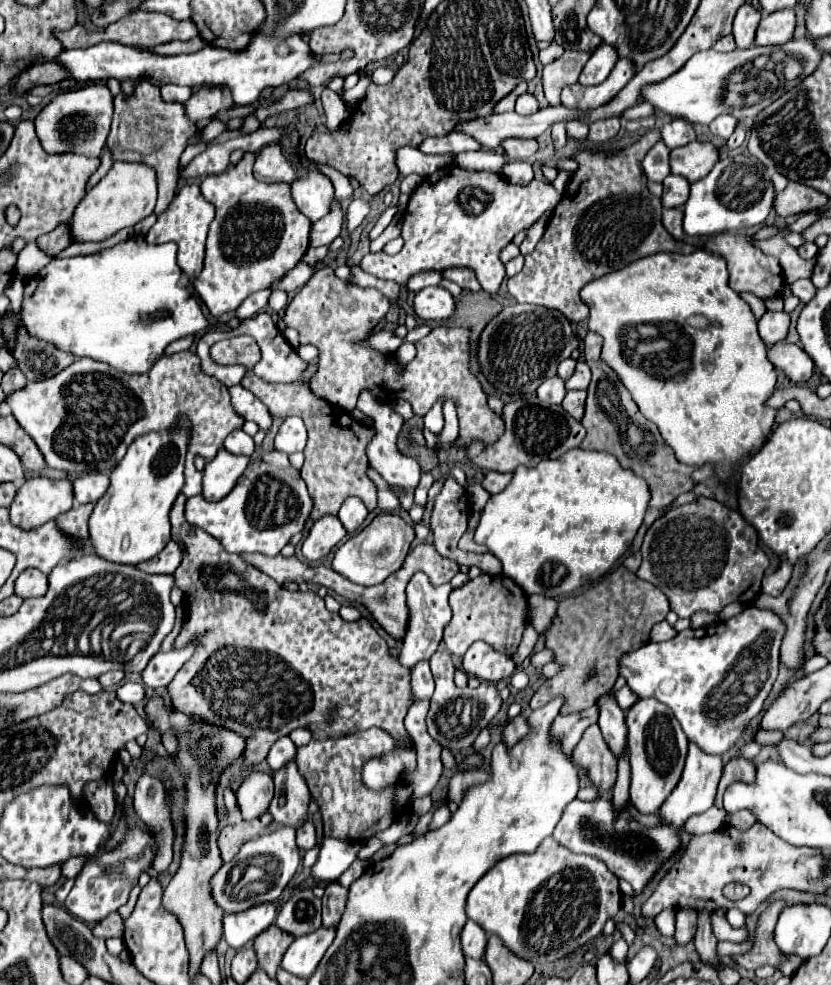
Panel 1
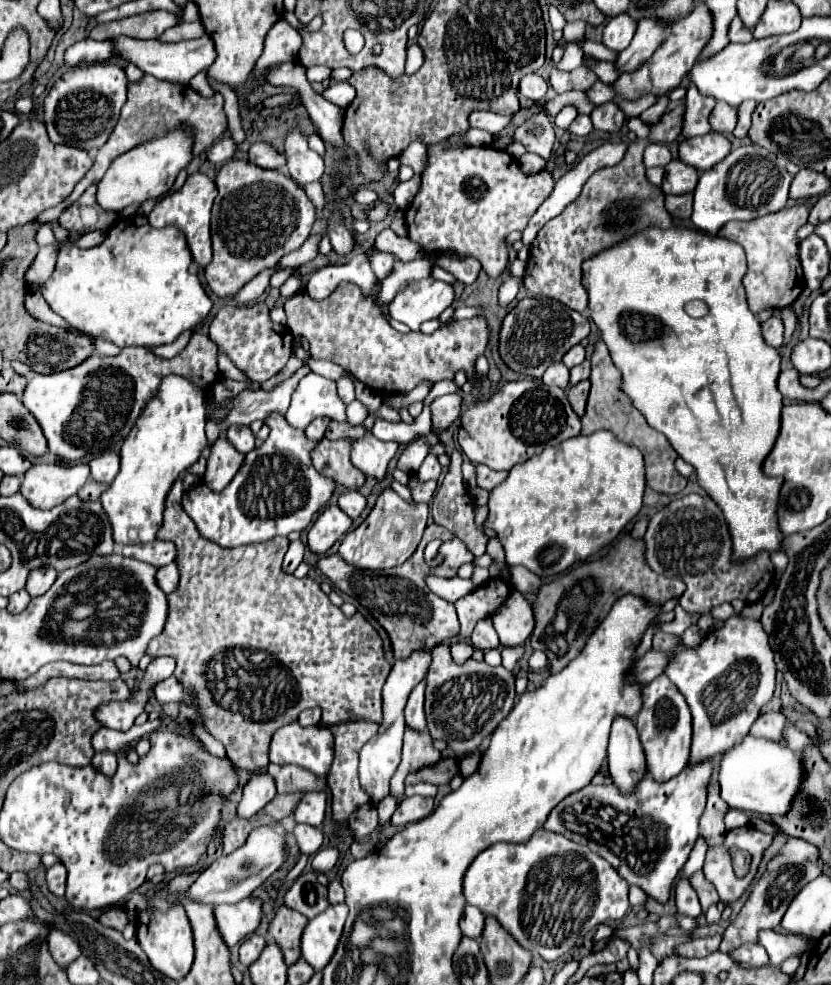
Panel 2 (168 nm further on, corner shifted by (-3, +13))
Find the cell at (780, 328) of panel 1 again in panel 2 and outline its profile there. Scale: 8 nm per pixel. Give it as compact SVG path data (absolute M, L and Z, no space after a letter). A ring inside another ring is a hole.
M771 316L769 320L765 320L763 324L761 324L761 328L763 328L763 338L771 344L771 346L775 346L775 348L779 348L781 344L783 344L783 320L781 318L777 318L777 316Z

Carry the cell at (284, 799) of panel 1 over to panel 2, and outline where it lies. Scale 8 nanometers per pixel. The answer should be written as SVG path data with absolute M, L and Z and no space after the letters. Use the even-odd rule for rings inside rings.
M305 792L301 804L297 804L297 810L293 810L293 818L295 822L321 828L325 818L325 808L327 808L327 798L323 792Z

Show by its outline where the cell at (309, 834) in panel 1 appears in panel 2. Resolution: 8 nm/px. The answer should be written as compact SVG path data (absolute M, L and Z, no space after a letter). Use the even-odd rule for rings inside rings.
M297 824L295 830L293 830L293 834L295 834L297 844L299 844L299 848L301 848L303 854L313 856L321 848L321 844L323 844L323 832L317 830L317 828L313 828L313 826Z

